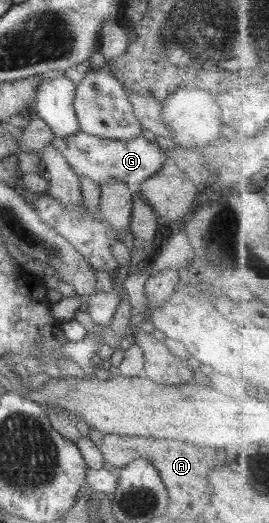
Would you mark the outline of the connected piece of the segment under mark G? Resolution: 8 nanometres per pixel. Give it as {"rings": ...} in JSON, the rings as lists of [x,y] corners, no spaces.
{"rings":[[[83,131],[71,134],[69,138],[54,138],[50,141],[60,154],[65,156],[72,170],[80,177],[85,175],[102,186],[106,180],[119,180],[128,186],[137,186],[152,178],[167,163],[165,150],[158,142],[151,142],[140,135],[128,141],[99,138]]]}

